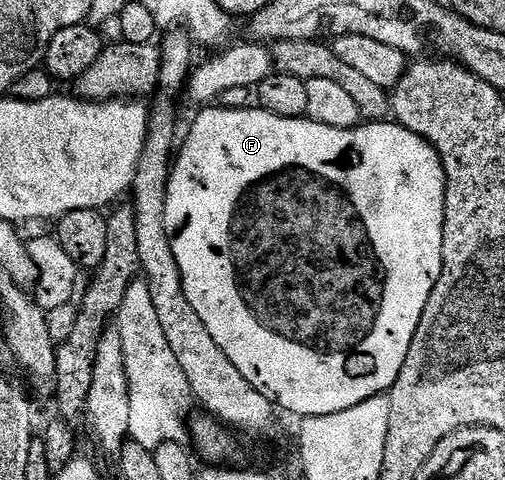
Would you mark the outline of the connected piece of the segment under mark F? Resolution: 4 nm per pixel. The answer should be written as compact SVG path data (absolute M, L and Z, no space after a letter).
M203 108L195 118L195 123L191 126L191 131L187 134L187 139L182 139L177 153L173 158L171 167L171 179L167 185L167 199L165 200L165 228L173 248L173 256L177 256L177 268L181 268L181 284L185 288L185 296L189 304L193 304L193 312L201 316L205 328L213 335L213 340L217 340L217 348L233 360L237 372L261 392L271 402L271 405L280 411L288 410L291 414L299 414L300 419L312 418L313 416L329 416L333 412L345 412L345 408L353 408L353 404L361 404L378 394L387 394L392 384L397 380L401 368L405 364L405 356L409 356L409 344L413 344L413 336L417 332L417 324L421 324L421 316L425 312L425 304L429 304L429 296L441 276L443 261L441 252L443 251L443 221L445 220L445 188L447 187L447 177L445 168L441 164L441 156L429 143L421 136L409 132L405 127L399 125L394 120L384 120L381 122L367 122L353 127L351 130L341 128L329 128L329 124L317 124L310 118L282 118L273 116L273 112L262 108L255 110L211 110L215 108Z

